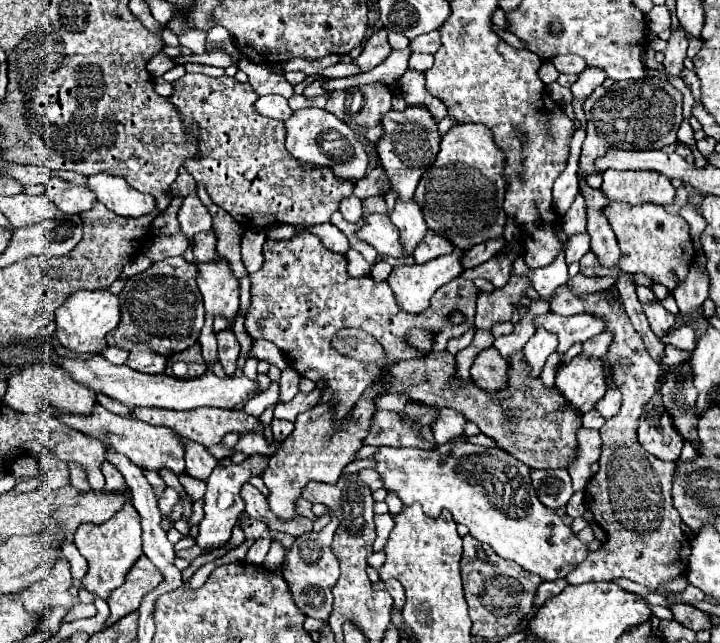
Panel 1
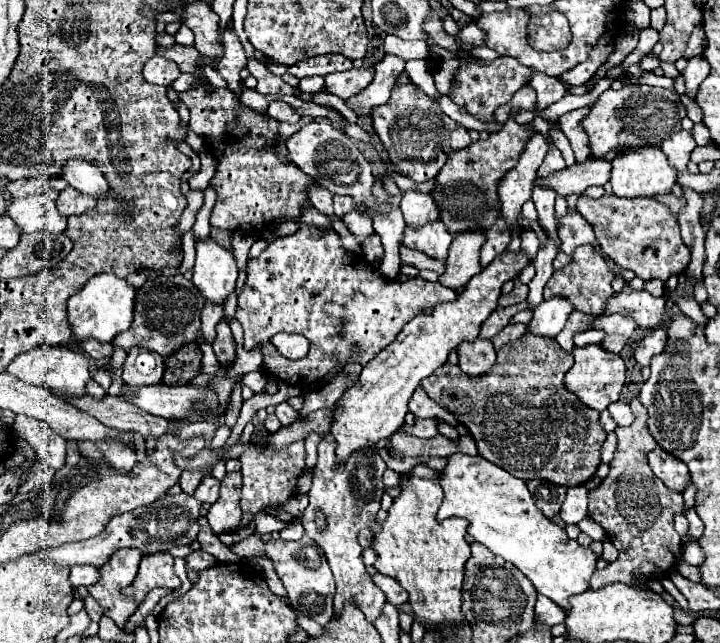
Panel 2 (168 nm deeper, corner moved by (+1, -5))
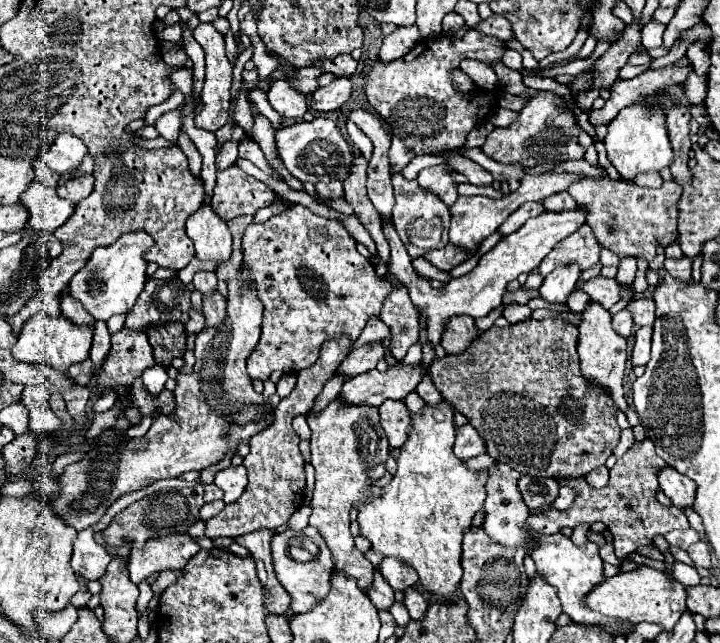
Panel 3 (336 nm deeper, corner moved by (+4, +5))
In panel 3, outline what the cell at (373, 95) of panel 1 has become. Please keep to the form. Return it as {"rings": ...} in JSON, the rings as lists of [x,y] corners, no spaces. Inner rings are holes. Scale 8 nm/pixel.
{"rings":[[[416,25],[412,27],[398,27],[392,35],[384,37],[382,49],[380,49],[380,61],[394,61],[410,53],[420,43],[420,31]]]}

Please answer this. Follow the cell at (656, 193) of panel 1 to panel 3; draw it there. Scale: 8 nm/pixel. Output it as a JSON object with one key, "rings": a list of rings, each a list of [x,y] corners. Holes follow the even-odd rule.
{"rings":[[[660,93],[656,103],[640,101],[636,105],[630,105],[624,111],[620,111],[608,123],[608,133],[606,133],[606,139],[604,139],[608,159],[618,169],[622,179],[626,179],[626,181],[634,179],[638,173],[660,171],[664,167],[670,167],[670,163],[672,163],[674,155],[672,155],[668,131],[666,131],[662,103],[664,103],[664,95]]]}

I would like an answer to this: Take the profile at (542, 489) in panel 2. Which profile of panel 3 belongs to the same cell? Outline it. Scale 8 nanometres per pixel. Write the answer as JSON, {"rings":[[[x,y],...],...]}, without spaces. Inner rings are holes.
{"rings":[[[522,475],[518,479],[518,489],[526,507],[530,511],[536,511],[536,509],[546,509],[552,505],[560,485],[556,479],[534,479],[530,475]]]}

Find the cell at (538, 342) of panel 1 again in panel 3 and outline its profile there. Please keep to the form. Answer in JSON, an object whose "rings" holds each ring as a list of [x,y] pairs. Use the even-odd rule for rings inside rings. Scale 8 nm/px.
{"rings":[[[564,265],[554,269],[542,283],[540,293],[542,299],[550,303],[566,303],[568,295],[574,291],[574,285],[580,277],[580,267],[578,265]]]}

